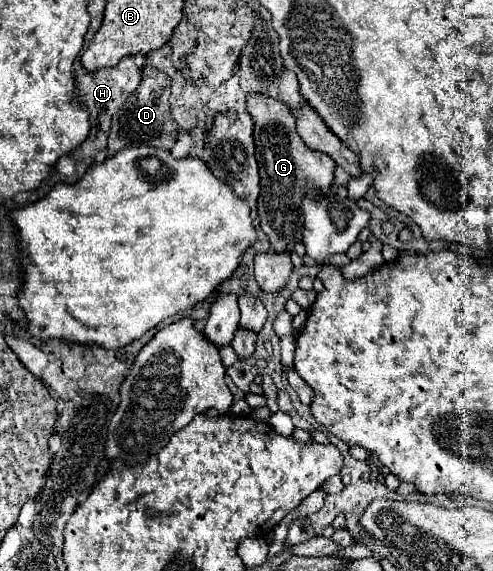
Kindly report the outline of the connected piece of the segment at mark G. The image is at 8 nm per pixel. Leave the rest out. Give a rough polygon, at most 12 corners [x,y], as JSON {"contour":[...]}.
{"contour":[[246,99],[260,167],[260,227],[274,251],[302,239],[302,195],[334,163],[296,135],[292,111]]}

